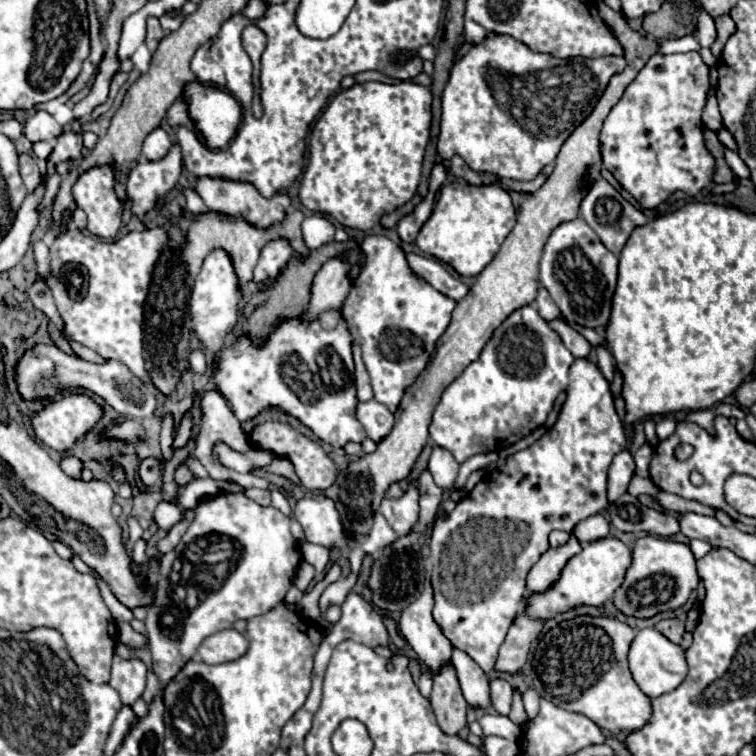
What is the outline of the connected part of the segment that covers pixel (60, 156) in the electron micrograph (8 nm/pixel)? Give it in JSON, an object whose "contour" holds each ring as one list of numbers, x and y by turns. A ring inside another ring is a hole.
{"contour":[[71,130,63,132,57,140,55,140,55,148,51,152,51,156,47,158,47,176,53,174,53,166,57,162,65,162,65,160,75,160,81,156,81,146,83,146,83,138,81,134,75,134]]}

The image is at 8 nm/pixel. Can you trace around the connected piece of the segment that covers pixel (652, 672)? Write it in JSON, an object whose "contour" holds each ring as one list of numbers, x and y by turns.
{"contour":[[643,628,637,632,635,640,631,642,629,648,629,670,633,674,633,680,637,686,647,694,651,700,675,690,687,676,687,662,685,662,685,652,681,646,669,642,661,632,655,628]]}

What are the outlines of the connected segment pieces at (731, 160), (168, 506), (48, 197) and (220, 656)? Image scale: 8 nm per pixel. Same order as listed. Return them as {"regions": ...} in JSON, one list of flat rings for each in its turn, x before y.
{"regions":[[[725,148,725,160,729,164,729,168,739,176,739,178,750,178,750,170,747,170,747,166,743,164,743,160,729,148]],[[161,502,153,514,157,526,163,530,171,530,175,524,179,524,181,516,183,516,183,510,173,502]],[[55,173,50,177,46,184,46,192,44,194,43,200,38,207,39,211,42,211,46,206,50,205,53,202,59,190,60,183,61,183,60,175]],[[221,630,207,636,197,648,199,660,205,664,221,664,239,658,247,650,247,640,237,630]]]}

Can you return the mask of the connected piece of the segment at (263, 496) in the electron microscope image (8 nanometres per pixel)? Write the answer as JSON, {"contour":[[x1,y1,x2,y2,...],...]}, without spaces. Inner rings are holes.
{"contour":[[247,488,244,492,249,499,256,501,262,506,269,506,271,504,271,494,269,490,260,490,257,488]]}

